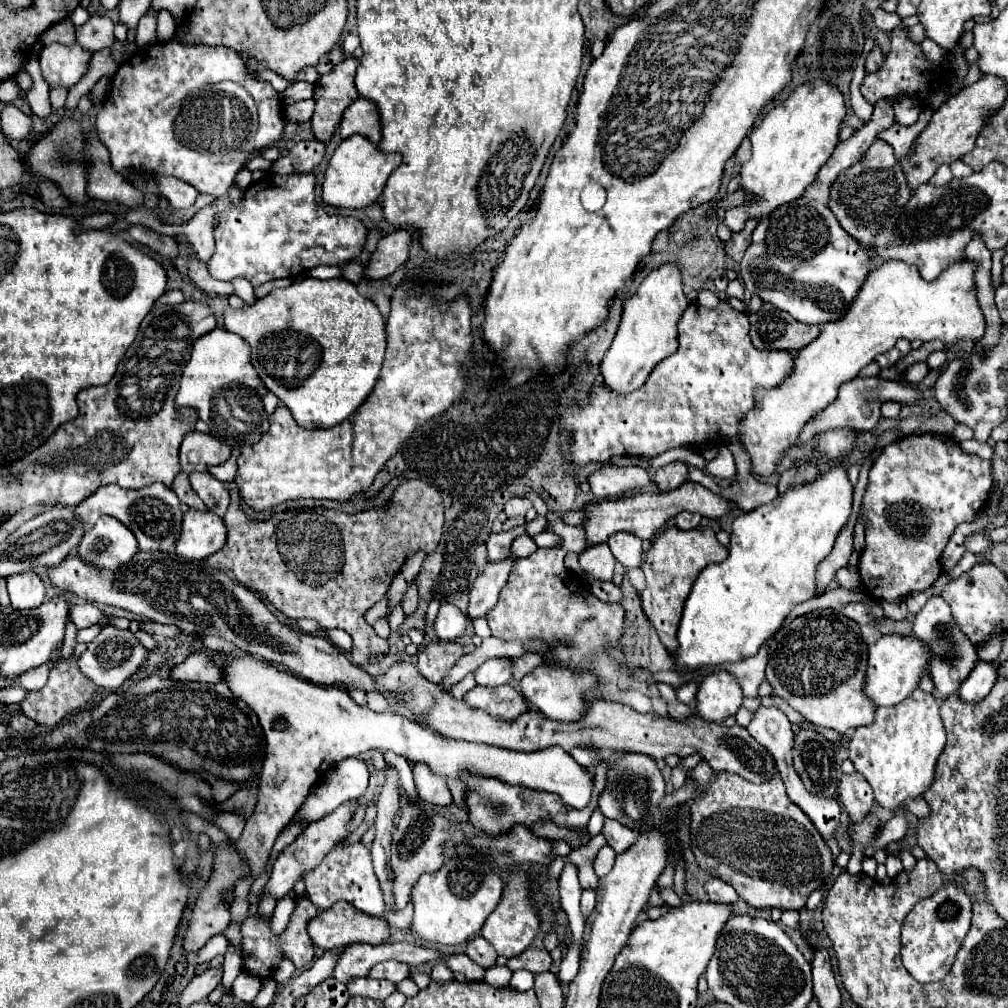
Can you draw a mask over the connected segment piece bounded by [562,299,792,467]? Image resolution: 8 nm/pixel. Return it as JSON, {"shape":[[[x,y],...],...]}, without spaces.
{"shape":[[[724,299],[720,301],[720,305],[718,305],[716,309],[706,309],[706,307],[698,305],[698,303],[690,303],[690,307],[686,309],[686,313],[682,315],[682,319],[680,319],[680,323],[678,323],[678,331],[680,331],[680,347],[678,347],[678,351],[676,351],[674,355],[670,355],[668,359],[664,359],[664,361],[652,371],[652,375],[648,377],[646,385],[640,387],[640,391],[634,391],[634,393],[628,393],[628,395],[612,395],[612,391],[608,391],[604,385],[600,385],[600,387],[594,387],[594,389],[590,391],[588,399],[586,399],[582,405],[572,405],[572,407],[566,411],[566,415],[562,417],[562,427],[572,431],[572,445],[570,445],[572,461],[574,461],[578,467],[582,467],[582,465],[586,465],[586,463],[606,463],[606,461],[610,461],[612,457],[622,457],[622,455],[658,457],[658,455],[662,455],[664,451],[668,451],[668,449],[672,449],[672,447],[682,447],[682,445],[688,445],[688,447],[692,447],[692,445],[708,445],[708,441],[710,441],[710,445],[724,445],[728,439],[738,437],[738,427],[740,427],[738,421],[740,421],[740,417],[742,417],[744,413],[748,413],[748,411],[752,409],[752,403],[754,403],[752,393],[754,393],[754,389],[756,389],[756,387],[766,387],[766,389],[776,387],[776,383],[782,383],[782,381],[786,379],[788,371],[792,369],[792,353],[788,353],[788,351],[760,351],[760,349],[756,349],[756,347],[752,345],[752,341],[750,341],[748,329],[750,329],[750,325],[748,325],[748,315],[744,315],[744,311],[734,311],[734,309],[728,305],[728,301],[724,301]]]}

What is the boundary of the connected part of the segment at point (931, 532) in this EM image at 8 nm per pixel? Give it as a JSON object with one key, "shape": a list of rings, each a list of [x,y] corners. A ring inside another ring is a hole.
{"shape":[[[920,433],[920,435],[906,435],[906,437],[900,437],[898,441],[890,443],[884,447],[882,455],[874,461],[872,469],[870,469],[870,477],[868,477],[868,487],[866,487],[866,495],[862,499],[862,509],[860,509],[860,517],[864,521],[864,527],[866,527],[866,547],[864,547],[864,553],[860,557],[860,563],[858,563],[858,571],[860,571],[860,577],[862,577],[862,591],[874,599],[882,599],[882,601],[898,601],[900,597],[906,597],[914,591],[924,591],[928,587],[932,587],[932,583],[940,577],[942,569],[940,569],[940,555],[950,539],[950,535],[954,533],[956,525],[960,523],[972,523],[988,505],[988,497],[990,497],[990,489],[992,489],[992,461],[986,461],[986,459],[980,459],[978,455],[970,455],[970,453],[964,453],[960,449],[960,445],[950,437],[950,435],[938,435],[938,433]]]}

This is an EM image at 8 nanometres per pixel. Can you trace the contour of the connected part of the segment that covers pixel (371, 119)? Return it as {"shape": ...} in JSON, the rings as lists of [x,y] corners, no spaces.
{"shape":[[[362,97],[356,99],[344,111],[344,117],[340,123],[340,133],[342,133],[342,137],[364,135],[368,141],[378,145],[380,143],[380,119],[378,119],[376,105]]]}

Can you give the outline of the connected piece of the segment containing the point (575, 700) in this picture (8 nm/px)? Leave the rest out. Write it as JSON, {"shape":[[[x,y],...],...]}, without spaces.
{"shape":[[[544,663],[542,667],[536,667],[532,673],[528,673],[522,683],[522,695],[530,701],[530,705],[534,705],[540,713],[544,713],[548,719],[552,721],[576,721],[584,715],[584,709],[588,707],[588,701],[584,701],[584,693],[590,691],[592,687],[596,687],[596,677],[582,673],[582,675],[574,675],[570,669],[552,665],[552,663]]]}

